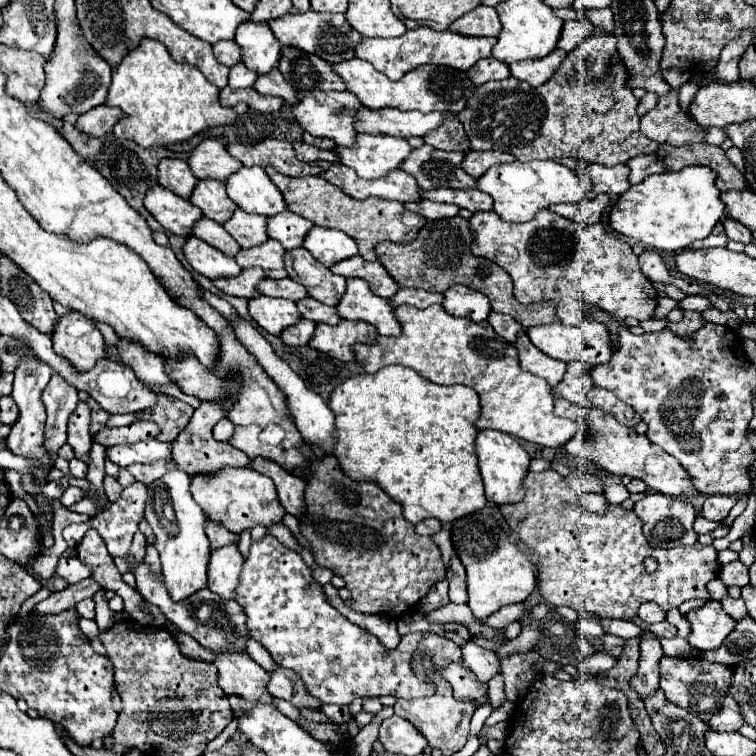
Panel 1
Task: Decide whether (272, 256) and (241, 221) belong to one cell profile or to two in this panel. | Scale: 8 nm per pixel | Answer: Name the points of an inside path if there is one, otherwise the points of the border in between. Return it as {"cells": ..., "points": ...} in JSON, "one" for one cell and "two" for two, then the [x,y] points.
{"cells":"two","points":[[241,249],[248,249],[253,248],[254,246],[259,246],[260,244],[263,244],[264,242],[266,242],[266,240],[269,239]]}

